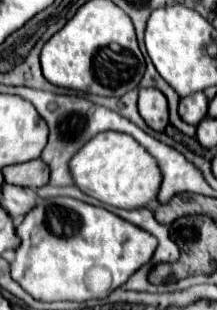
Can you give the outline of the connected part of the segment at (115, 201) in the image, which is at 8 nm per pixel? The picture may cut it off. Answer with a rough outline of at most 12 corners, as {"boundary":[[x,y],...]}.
{"boundary":[[104,131],[72,159],[76,185],[120,209],[156,201],[162,173],[130,135]]}

